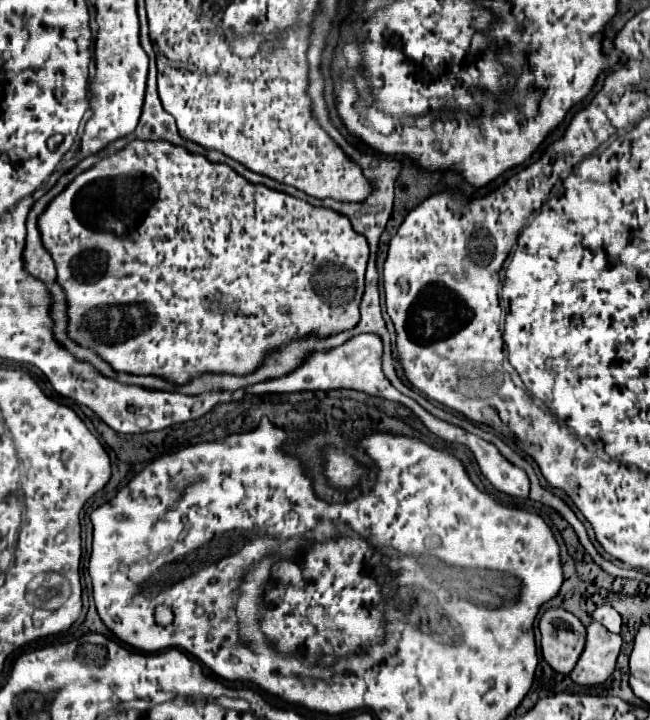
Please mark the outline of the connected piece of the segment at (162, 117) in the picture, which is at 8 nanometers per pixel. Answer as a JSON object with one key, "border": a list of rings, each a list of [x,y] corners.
{"border":[[[148,75],[148,87],[146,87],[146,101],[144,101],[144,109],[142,109],[142,119],[138,121],[138,127],[122,137],[122,139],[116,139],[114,143],[106,145],[100,153],[96,153],[96,159],[100,159],[104,153],[116,153],[118,149],[122,149],[124,145],[128,145],[132,139],[150,139],[150,141],[156,141],[156,139],[164,139],[164,141],[170,141],[170,143],[176,143],[176,145],[188,145],[186,149],[190,153],[200,153],[200,155],[206,155],[208,149],[204,149],[202,145],[194,143],[194,141],[186,141],[178,135],[178,129],[176,129],[176,123],[174,119],[162,109],[162,103],[160,103],[160,97],[158,97],[158,91],[156,91],[156,77],[154,75]]]}

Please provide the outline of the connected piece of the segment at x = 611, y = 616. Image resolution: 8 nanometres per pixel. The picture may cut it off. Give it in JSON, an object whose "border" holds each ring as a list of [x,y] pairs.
{"border":[[[608,603],[606,605],[602,605],[602,607],[598,607],[594,613],[592,613],[592,617],[594,617],[594,621],[598,621],[598,623],[602,623],[610,633],[620,633],[620,615],[618,615],[618,611],[616,609],[612,609]]]}

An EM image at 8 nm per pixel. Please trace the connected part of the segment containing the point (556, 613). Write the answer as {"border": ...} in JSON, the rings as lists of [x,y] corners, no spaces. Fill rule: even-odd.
{"border":[[[548,609],[540,621],[540,637],[546,663],[556,673],[570,675],[586,645],[586,627],[582,621],[564,609]]]}

